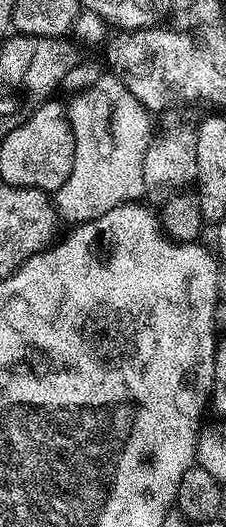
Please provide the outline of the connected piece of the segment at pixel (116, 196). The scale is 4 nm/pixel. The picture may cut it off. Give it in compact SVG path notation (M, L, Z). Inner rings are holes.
M102 76L86 90L74 93L72 98L73 103L70 101L67 109L71 132L75 136L75 160L71 164L71 176L67 176L59 189L52 191L51 197L58 219L66 218L69 224L80 224L103 216L103 212L111 212L111 208L144 199L141 197L147 194L147 187L143 180L143 160L151 141L151 114L143 104L139 104L139 100L135 100L135 96L131 96L131 92L127 92L127 88L116 76Z

